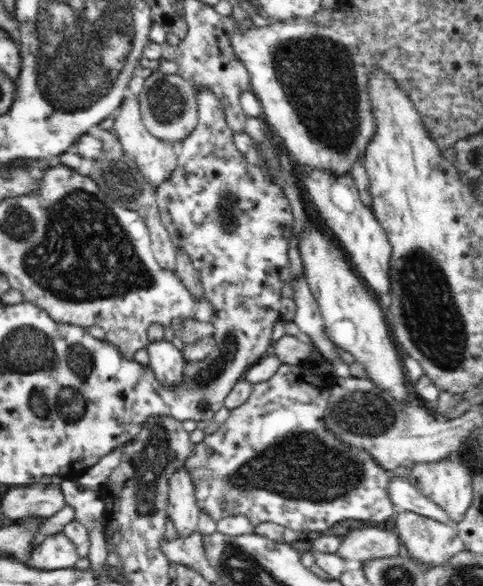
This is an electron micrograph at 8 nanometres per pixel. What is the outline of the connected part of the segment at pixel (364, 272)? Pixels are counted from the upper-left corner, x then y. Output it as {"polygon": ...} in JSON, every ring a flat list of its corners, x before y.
{"polygon":[[303,170,307,172,305,176,305,188,309,192,311,202,315,204,319,216,323,218,325,228,333,236,333,239,341,245,345,251,347,259,355,272,367,284,371,286,373,292,379,296,387,294,390,289,390,256,391,243,388,241,386,231,381,227,375,217,374,210,365,205,359,196,359,189,350,173,335,176,329,171,323,170]]}

